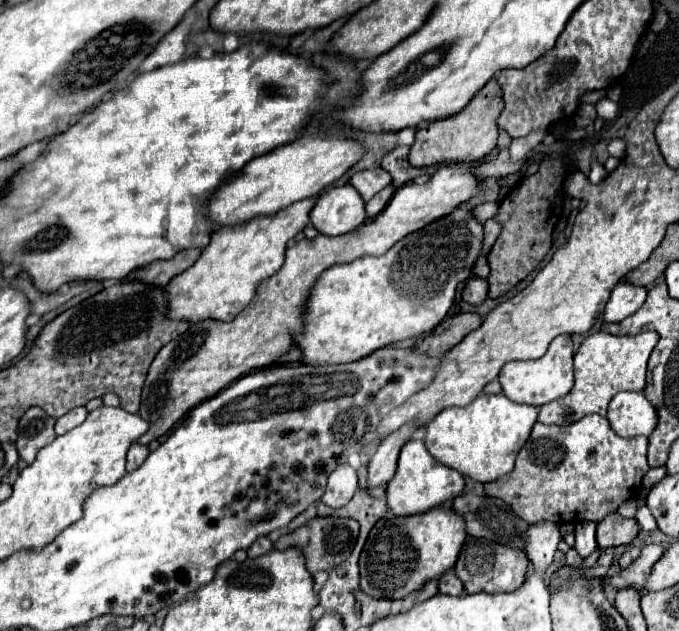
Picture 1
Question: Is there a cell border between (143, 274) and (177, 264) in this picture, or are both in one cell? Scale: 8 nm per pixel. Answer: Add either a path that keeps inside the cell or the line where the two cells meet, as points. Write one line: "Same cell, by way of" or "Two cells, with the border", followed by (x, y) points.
Same cell, by way of (152, 272)

